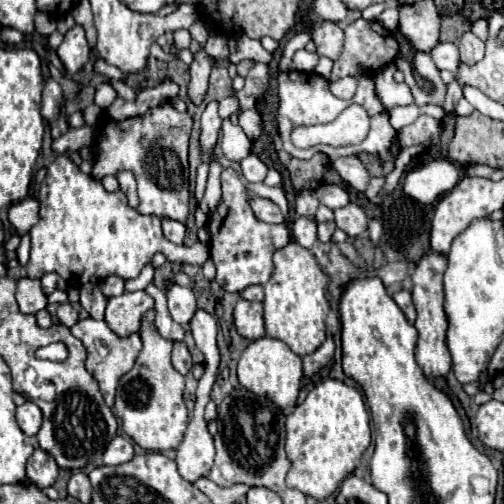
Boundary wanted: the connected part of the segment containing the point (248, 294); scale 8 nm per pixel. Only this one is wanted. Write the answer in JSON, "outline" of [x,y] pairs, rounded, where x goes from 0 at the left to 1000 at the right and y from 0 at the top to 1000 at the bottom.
{"outline":[[[492,567],[492,571],[484,571],[480,579],[476,579],[476,587],[484,591],[484,595],[508,595],[508,599],[520,599],[524,595],[524,571],[520,567]]]}

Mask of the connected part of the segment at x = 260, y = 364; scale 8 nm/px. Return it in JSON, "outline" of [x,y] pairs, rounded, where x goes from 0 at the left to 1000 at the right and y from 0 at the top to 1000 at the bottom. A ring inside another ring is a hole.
{"outline":[[[512,671],[504,675],[472,714],[472,758],[492,778],[512,786],[532,786],[552,810],[583,810],[599,758],[599,710],[587,706],[563,679],[548,671]]]}

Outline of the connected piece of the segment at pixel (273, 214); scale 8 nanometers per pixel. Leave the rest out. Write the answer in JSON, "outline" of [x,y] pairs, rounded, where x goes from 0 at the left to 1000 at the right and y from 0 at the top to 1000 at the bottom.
{"outline":[[[504,389],[504,393],[496,393],[496,413],[500,413],[500,421],[512,437],[524,437],[524,440],[536,440],[536,444],[560,444],[563,440],[556,413],[540,397]]]}

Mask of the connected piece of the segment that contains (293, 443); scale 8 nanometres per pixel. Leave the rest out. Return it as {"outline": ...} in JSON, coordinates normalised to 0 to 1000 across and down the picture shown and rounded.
{"outline":[[[647,750],[627,762],[623,774],[611,778],[607,794],[591,802],[575,825],[567,825],[567,901],[571,913],[579,917],[579,929],[571,933],[567,944],[567,960],[571,968],[595,972],[603,984],[643,992],[667,976],[667,968],[690,940],[702,937],[730,885],[734,885],[734,829],[718,782],[675,754]]]}

